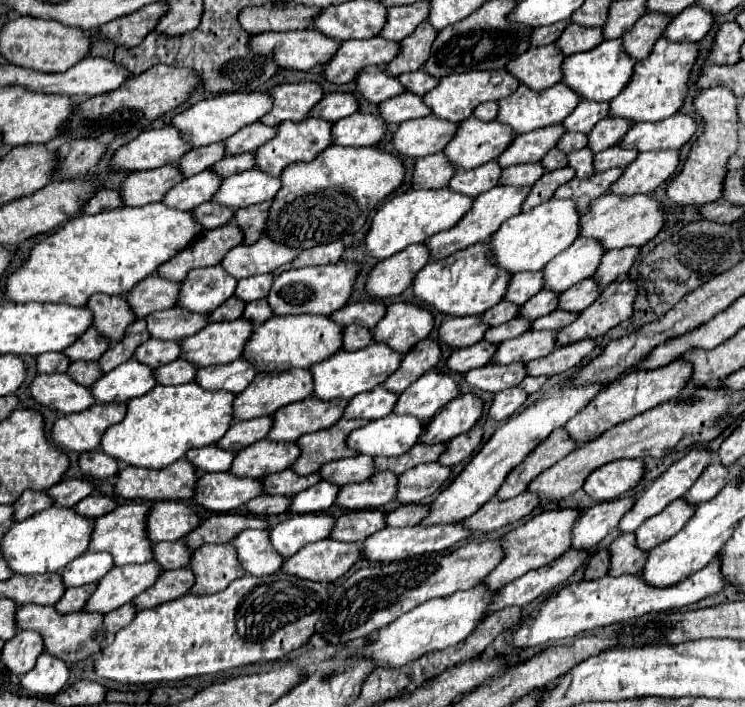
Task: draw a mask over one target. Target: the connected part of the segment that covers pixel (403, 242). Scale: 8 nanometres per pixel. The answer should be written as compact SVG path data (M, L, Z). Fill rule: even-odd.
M450 188L440 190L410 190L406 194L394 196L382 204L372 220L372 228L366 236L366 252L376 256L378 260L390 258L392 254L404 250L410 244L420 244L430 236L448 230L462 220L472 208L474 198L454 192Z

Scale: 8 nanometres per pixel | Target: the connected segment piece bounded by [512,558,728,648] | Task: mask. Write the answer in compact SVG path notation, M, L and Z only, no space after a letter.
M714 558L706 568L700 572L688 576L684 582L670 586L670 588L652 588L644 584L640 576L604 576L598 580L582 580L582 582L570 582L562 586L556 594L552 594L540 608L540 612L530 618L528 622L522 622L512 632L512 644L516 648L532 648L538 644L546 644L550 640L562 640L572 638L580 632L628 622L634 618L640 618L644 614L652 612L668 612L674 608L682 608L686 604L698 602L706 596L712 596L716 592L726 590L728 586L722 584L722 576L718 572L718 558Z

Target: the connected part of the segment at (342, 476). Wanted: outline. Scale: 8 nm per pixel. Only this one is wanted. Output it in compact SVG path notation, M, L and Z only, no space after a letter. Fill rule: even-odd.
M360 454L354 458L342 458L330 464L324 464L320 468L322 480L330 480L334 484L350 484L350 482L340 482L340 480L352 480L352 482L364 482L376 472L374 468L374 458Z

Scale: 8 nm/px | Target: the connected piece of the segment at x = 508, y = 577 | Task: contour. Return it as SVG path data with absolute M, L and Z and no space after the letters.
M548 510L542 514L536 514L530 522L522 524L520 528L508 532L502 538L502 550L504 550L504 558L502 562L490 572L490 576L486 576L482 580L482 584L490 590L500 590L502 586L506 586L508 582L516 580L518 576L542 568L546 564L550 564L552 560L556 560L558 556L562 556L566 550L570 550L570 528L574 526L574 520L578 520L580 512L578 510Z

